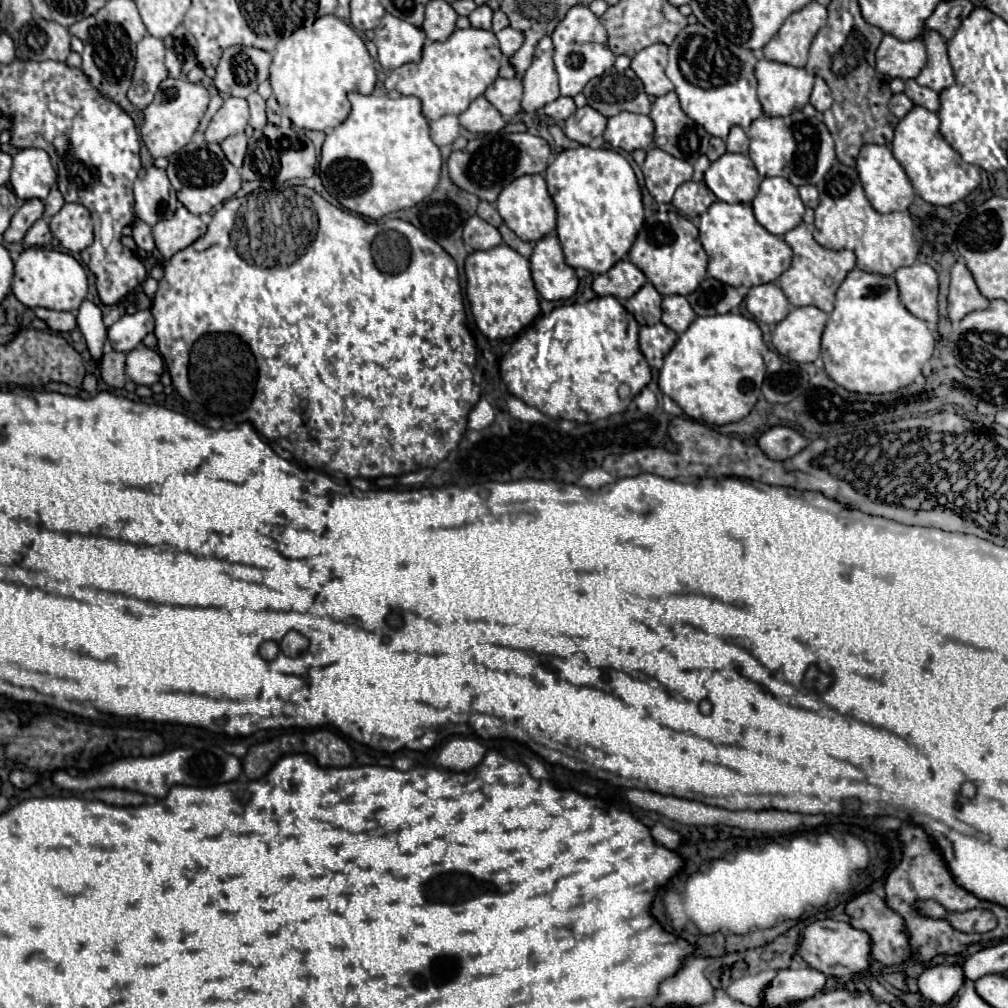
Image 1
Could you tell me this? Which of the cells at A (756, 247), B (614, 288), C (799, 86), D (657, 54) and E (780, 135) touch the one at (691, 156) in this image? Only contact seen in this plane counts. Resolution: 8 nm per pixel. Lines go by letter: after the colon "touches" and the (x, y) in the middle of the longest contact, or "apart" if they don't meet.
A: apart
B: apart
C: apart
D: touches (662, 95)
E: apart

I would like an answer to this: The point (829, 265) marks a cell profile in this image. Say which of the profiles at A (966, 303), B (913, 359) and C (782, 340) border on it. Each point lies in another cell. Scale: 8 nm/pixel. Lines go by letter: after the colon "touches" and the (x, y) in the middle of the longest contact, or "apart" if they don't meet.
A: apart
B: touches (838, 288)
C: touches (811, 305)

